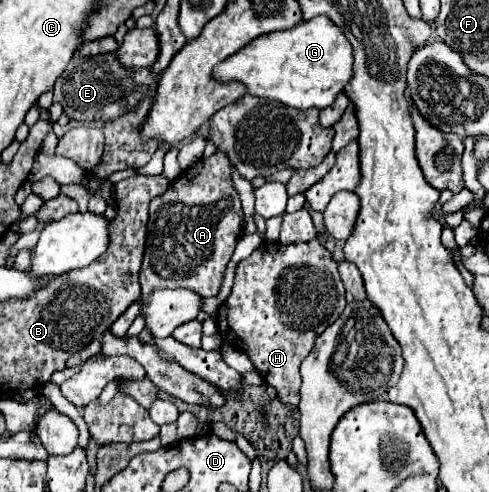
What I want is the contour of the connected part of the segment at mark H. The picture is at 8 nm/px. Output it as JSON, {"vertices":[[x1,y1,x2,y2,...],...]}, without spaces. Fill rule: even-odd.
{"vertices":[[319,240,303,244,277,244,259,246,249,258,241,260,235,274,235,284,231,294,217,310,217,332,227,344,235,344,241,352,249,356,265,384,277,390,281,402,297,406,299,404,299,364,311,352,315,338,333,324,345,308,345,288,337,272,333,256,321,246]]}

